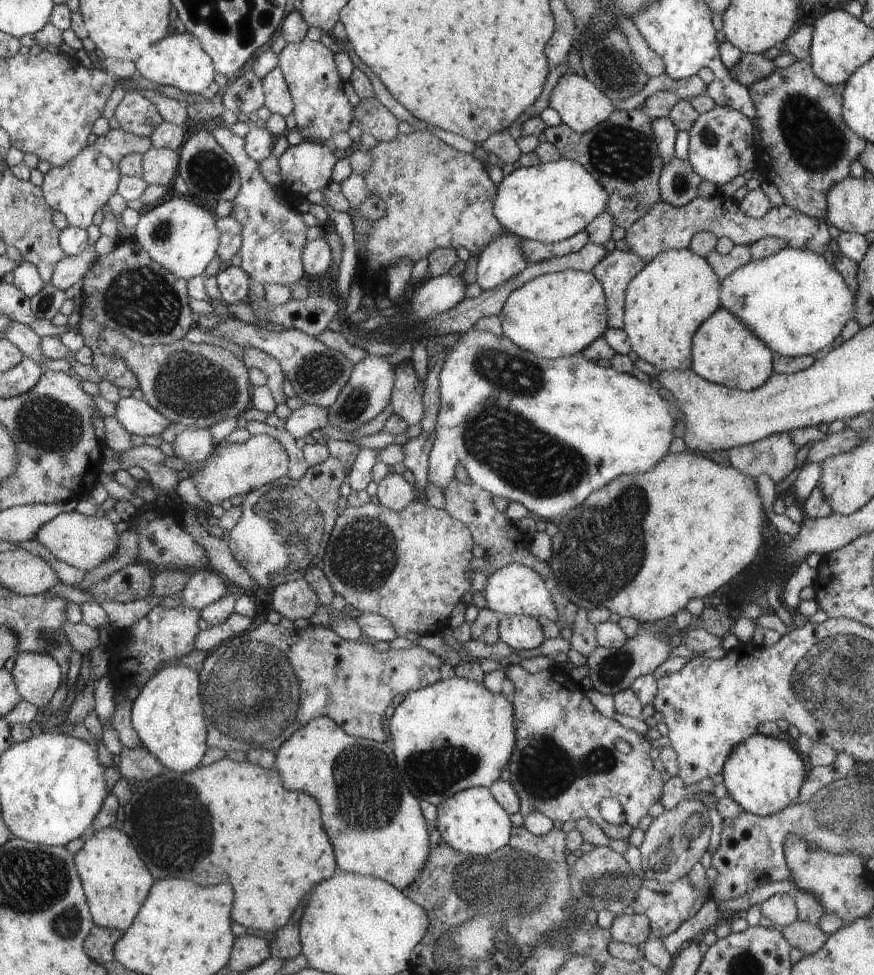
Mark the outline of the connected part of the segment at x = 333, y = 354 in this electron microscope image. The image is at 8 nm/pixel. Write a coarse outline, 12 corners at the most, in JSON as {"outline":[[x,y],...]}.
{"outline":[[230,317],[184,339],[250,345],[278,360],[296,396],[327,409],[354,366],[304,331]]}

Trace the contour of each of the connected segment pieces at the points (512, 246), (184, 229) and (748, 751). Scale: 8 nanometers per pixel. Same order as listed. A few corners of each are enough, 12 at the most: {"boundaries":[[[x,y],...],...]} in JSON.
{"boundaries":[[[504,231],[481,250],[475,282],[483,291],[527,267],[523,240]],[[174,194],[139,215],[131,238],[174,276],[202,275],[221,232]],[[756,732],[721,772],[753,815],[794,803],[806,764],[784,740]]]}

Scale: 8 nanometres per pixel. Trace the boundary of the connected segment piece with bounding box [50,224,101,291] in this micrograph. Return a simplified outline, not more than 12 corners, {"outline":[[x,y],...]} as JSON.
{"outline":[[87,228],[89,247],[66,255],[54,265],[50,284],[65,291],[96,262],[94,245],[101,232]]}

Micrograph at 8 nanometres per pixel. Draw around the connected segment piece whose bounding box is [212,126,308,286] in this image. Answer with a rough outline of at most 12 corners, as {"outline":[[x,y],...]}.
{"outline":[[227,126],[212,130],[241,178],[242,270],[260,284],[304,275],[302,214]]}

